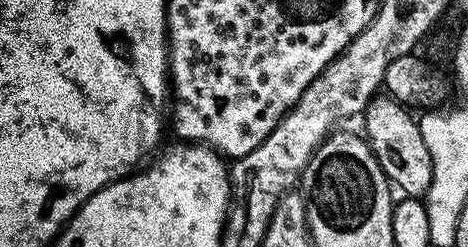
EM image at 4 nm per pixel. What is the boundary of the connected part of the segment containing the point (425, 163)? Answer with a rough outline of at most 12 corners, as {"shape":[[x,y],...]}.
{"shape":[[376,95],[362,132],[392,186],[423,199],[433,159],[406,104]]}

